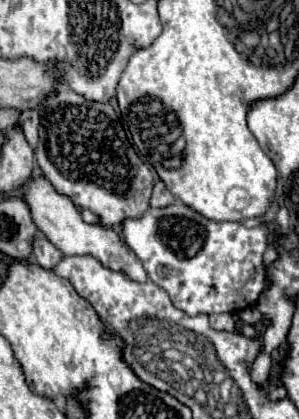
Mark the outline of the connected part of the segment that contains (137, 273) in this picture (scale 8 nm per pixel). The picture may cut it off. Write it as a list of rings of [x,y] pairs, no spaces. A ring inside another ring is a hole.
[[[43,176],[29,180],[25,200],[33,212],[33,220],[35,220],[37,228],[41,228],[41,232],[49,238],[49,242],[53,246],[57,246],[65,256],[93,256],[105,268],[123,272],[133,282],[147,280],[147,272],[145,272],[143,264],[137,260],[135,252],[119,238],[119,234],[113,228],[105,228],[101,224],[85,224],[77,206],[67,196],[53,192],[53,186]]]

